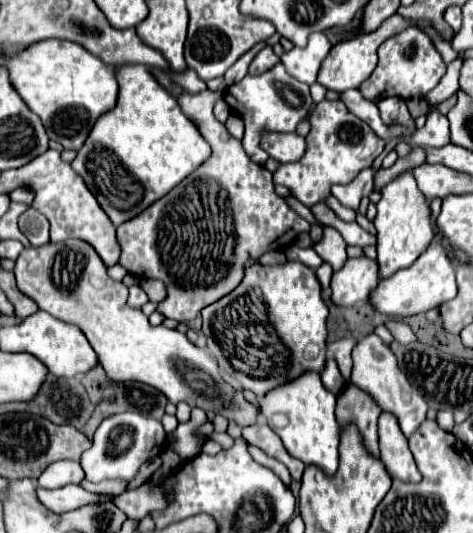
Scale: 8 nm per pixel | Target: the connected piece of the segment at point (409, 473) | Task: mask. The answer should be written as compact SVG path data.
M382 413L378 419L378 437L380 437L380 459L386 465L390 477L418 483L422 479L416 469L414 457L408 449L408 439L402 435L394 415Z

